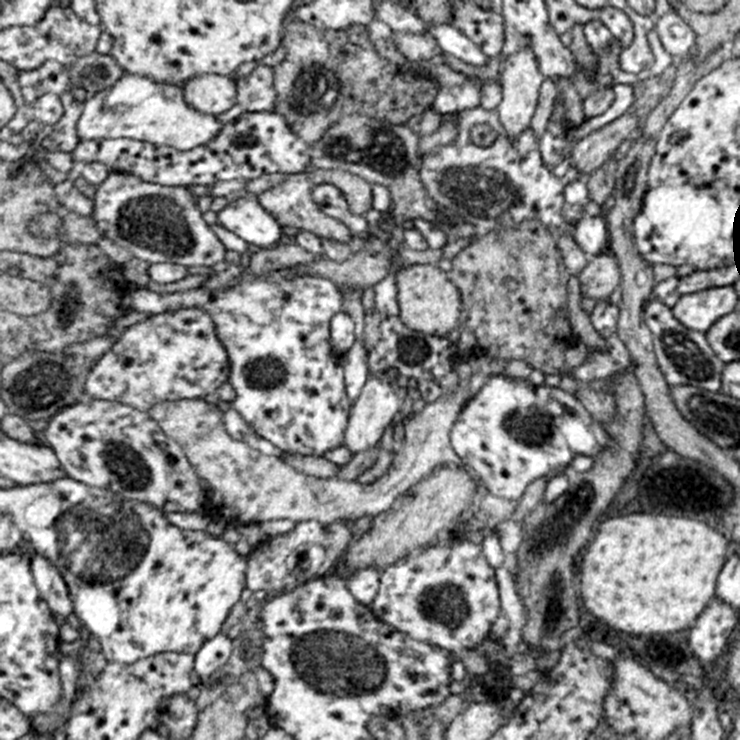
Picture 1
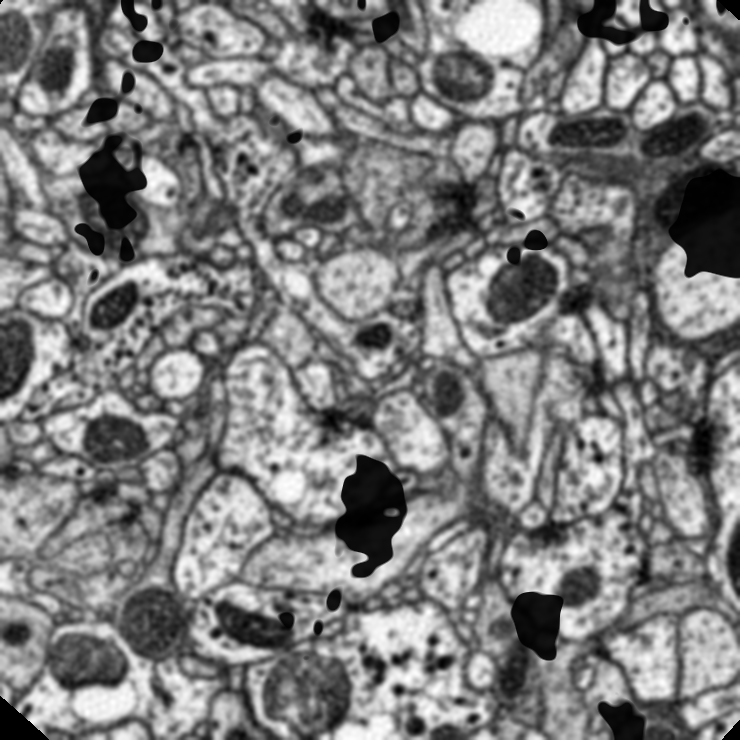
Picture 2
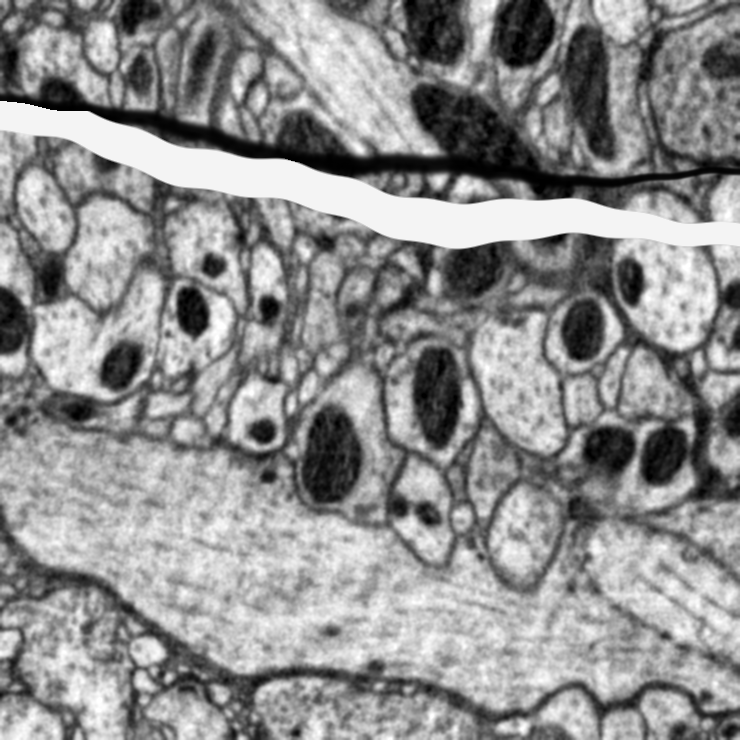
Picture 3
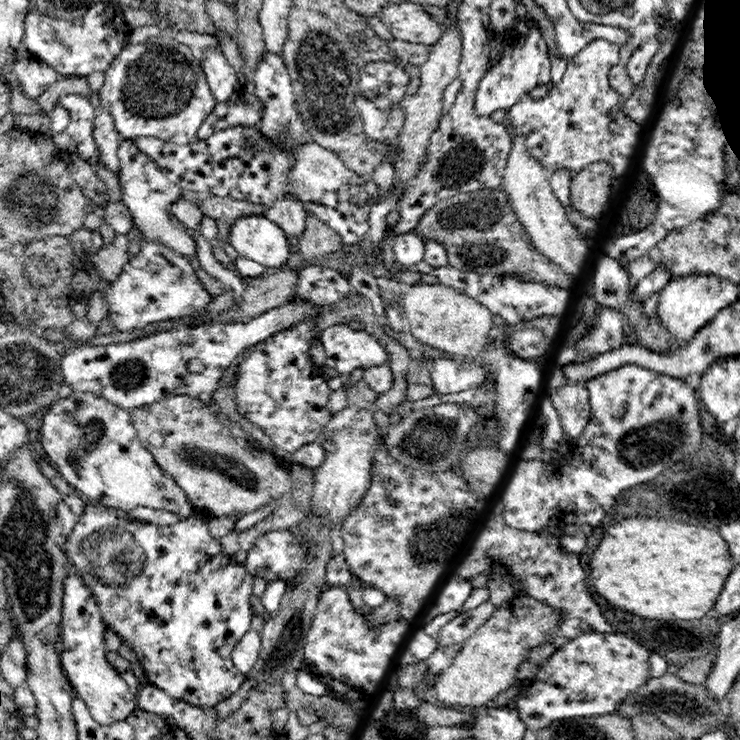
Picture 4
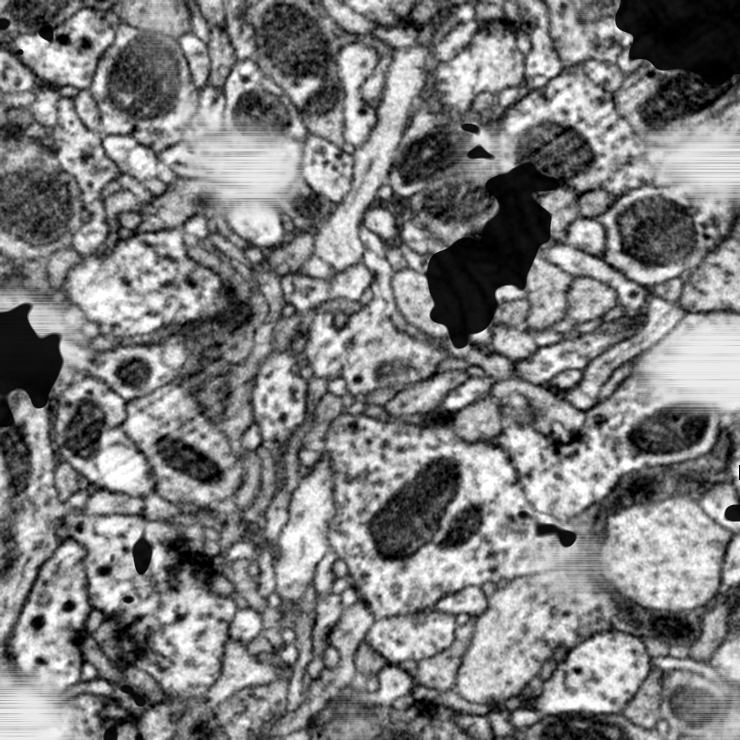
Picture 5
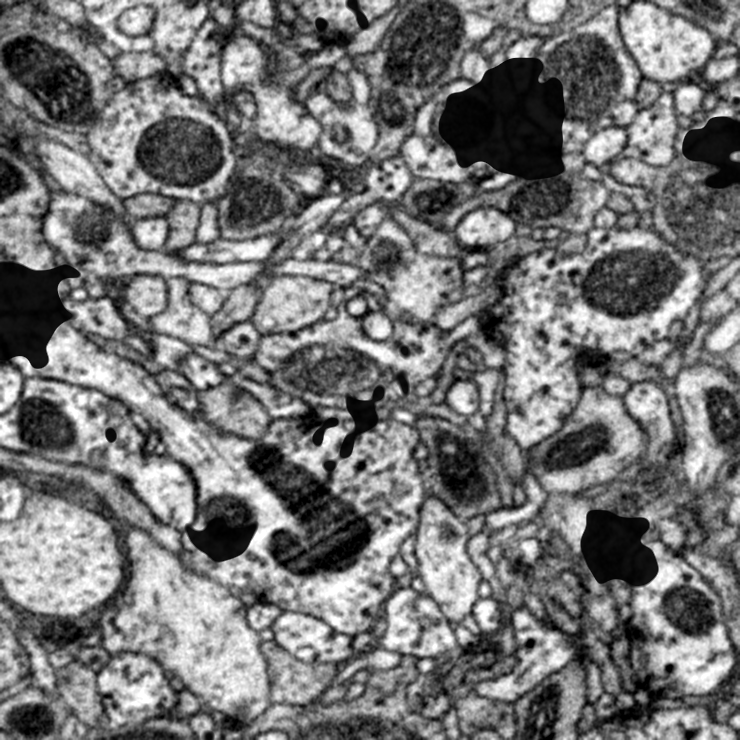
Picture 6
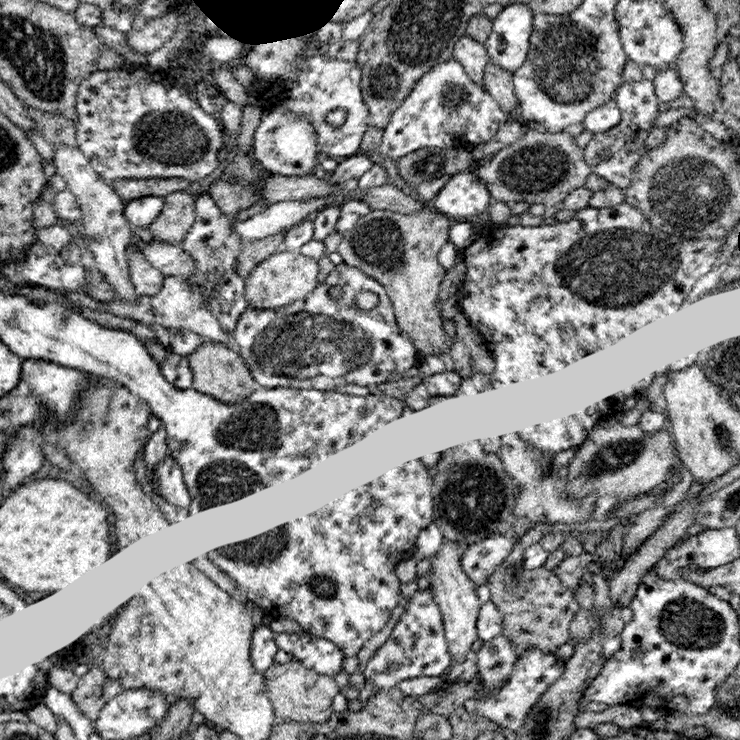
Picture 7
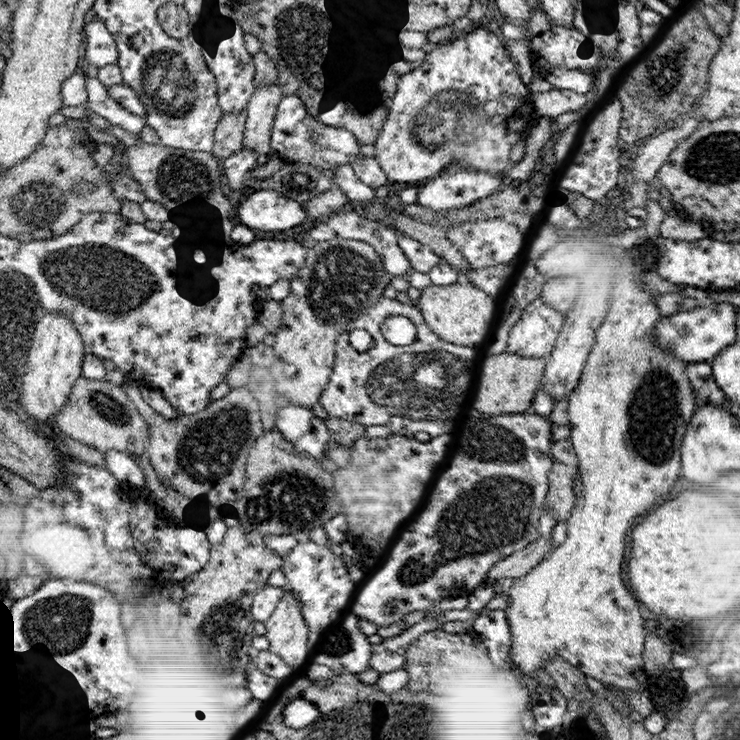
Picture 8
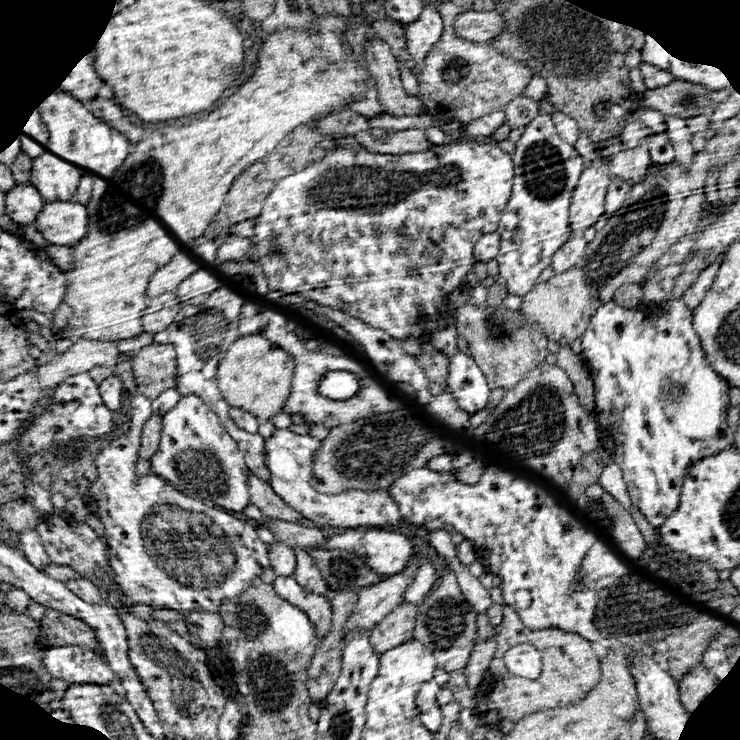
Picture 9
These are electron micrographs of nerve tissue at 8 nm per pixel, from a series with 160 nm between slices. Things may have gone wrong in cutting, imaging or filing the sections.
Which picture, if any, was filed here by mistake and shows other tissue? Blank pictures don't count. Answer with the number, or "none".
3

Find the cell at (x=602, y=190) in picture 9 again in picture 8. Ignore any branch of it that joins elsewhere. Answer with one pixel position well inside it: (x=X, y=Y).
(x=286, y=630)

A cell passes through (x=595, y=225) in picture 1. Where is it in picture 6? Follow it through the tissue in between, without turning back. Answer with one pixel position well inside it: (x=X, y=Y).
(x=150, y=234)

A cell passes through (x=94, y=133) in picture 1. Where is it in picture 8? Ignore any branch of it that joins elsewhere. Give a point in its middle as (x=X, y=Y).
(x=180, y=91)

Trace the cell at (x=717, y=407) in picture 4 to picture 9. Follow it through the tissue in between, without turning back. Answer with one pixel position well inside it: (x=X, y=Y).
(x=54, y=174)

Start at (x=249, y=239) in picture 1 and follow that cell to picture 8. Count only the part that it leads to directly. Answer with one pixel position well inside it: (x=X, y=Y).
(x=264, y=210)

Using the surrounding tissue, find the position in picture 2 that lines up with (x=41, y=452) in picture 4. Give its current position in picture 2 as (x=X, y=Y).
(x=199, y=661)

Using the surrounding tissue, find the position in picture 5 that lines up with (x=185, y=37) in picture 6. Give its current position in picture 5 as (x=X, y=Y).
(x=551, y=35)

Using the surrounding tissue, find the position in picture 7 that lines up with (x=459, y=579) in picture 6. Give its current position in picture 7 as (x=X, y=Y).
(x=461, y=598)

